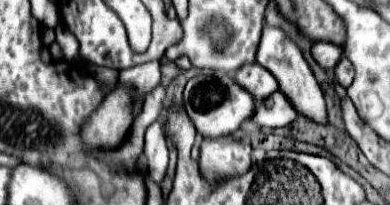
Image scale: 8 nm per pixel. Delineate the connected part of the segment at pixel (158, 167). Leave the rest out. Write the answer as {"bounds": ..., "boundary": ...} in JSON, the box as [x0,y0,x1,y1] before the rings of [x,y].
{"bounds":[143,121,169,183],"boundary":[[[159,121],[151,123],[151,127],[145,133],[143,157],[147,161],[147,175],[155,183],[161,183],[169,165],[169,149],[167,149],[167,141],[163,135],[163,125]]]}

